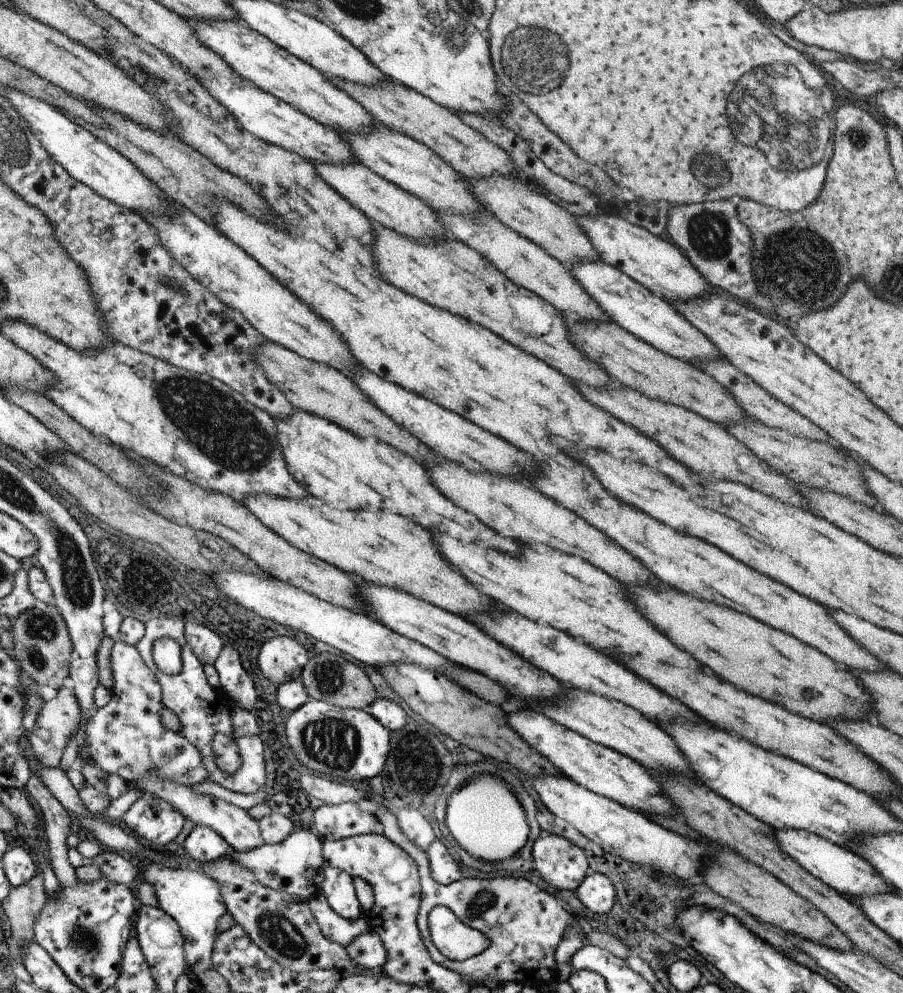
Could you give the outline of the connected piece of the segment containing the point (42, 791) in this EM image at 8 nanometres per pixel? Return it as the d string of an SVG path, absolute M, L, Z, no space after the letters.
M38 774L31 775L31 780L25 789L40 806L44 818L48 852L50 852L50 866L58 879L59 886L80 884L75 867L70 861L70 848L66 845L66 838L72 830L67 808L64 808L43 780L40 780Z

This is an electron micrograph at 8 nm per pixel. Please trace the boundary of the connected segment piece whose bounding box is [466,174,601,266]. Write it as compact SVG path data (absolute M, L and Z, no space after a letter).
M494 174L481 179L466 178L476 201L502 224L540 246L558 262L572 266L578 261L601 260L588 241L586 234L579 228L576 216L551 202L546 196L532 191L514 177Z

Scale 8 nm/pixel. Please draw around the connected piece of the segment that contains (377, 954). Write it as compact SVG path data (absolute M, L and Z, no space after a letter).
M374 930L360 934L345 950L366 970L381 971L387 962L387 951Z

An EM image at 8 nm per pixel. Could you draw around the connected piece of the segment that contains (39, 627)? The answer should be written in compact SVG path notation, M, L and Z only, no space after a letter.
M37 602L31 611L24 612L18 618L12 618L12 636L15 637L16 660L25 675L30 676L36 684L47 685L51 688L60 688L62 680L70 675L70 652L72 644L68 648L68 636L66 636L66 621L58 613L56 606Z

